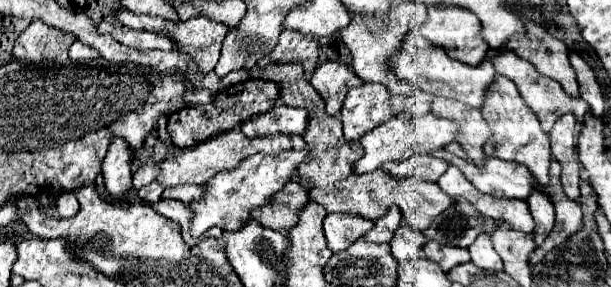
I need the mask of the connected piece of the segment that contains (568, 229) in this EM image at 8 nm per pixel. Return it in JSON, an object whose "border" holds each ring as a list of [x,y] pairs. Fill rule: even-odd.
{"border":[[[552,159],[552,165],[550,165],[550,187],[540,189],[540,191],[548,193],[552,203],[556,205],[556,225],[550,237],[546,237],[542,245],[544,251],[550,251],[562,245],[570,235],[574,235],[582,227],[582,207],[580,203],[566,197],[562,183],[560,183],[560,163],[556,159]]]}

